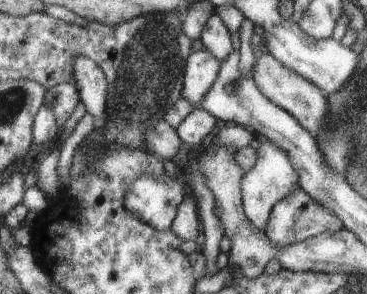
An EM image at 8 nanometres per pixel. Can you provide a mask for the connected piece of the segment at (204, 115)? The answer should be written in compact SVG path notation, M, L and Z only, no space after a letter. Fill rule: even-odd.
M196 108L181 121L176 131L182 143L187 143L190 146L201 146L218 126L219 123L211 113Z

